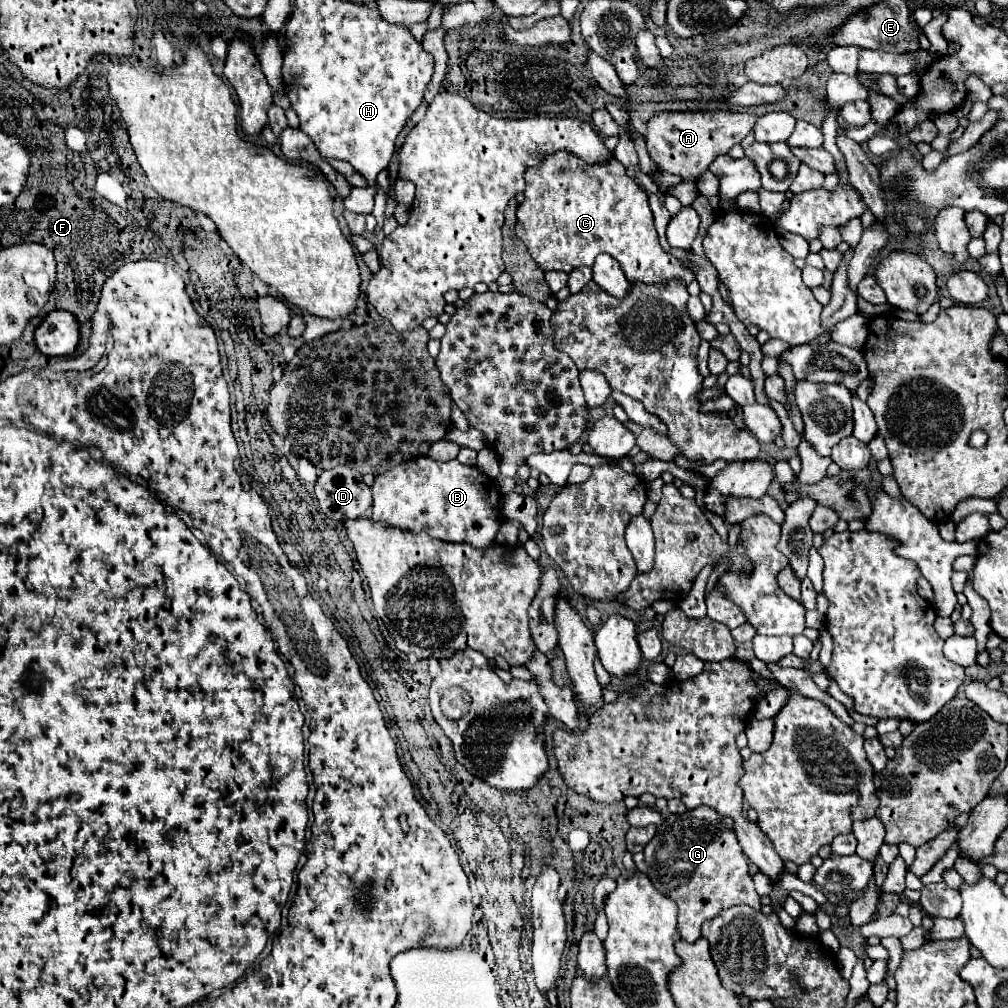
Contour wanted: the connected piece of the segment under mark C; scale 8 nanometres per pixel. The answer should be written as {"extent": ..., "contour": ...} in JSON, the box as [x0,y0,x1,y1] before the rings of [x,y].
{"extent":[515,150,695,286],"contour":[[[559,150],[547,156],[539,166],[527,168],[525,182],[527,182],[527,188],[523,192],[525,200],[517,208],[515,232],[543,272],[561,270],[569,274],[579,266],[593,266],[599,254],[609,254],[619,262],[621,270],[625,272],[631,284],[643,282],[667,286],[671,280],[679,280],[685,286],[689,286],[695,280],[695,274],[689,268],[681,266],[681,262],[675,256],[667,254],[661,248],[647,194],[625,174],[625,168],[617,160],[587,166],[575,154]]]}

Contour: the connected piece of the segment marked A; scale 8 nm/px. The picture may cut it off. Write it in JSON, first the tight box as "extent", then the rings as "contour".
{"extent":[647,112,757,180],"contour":[[[661,112],[647,124],[647,150],[661,172],[677,174],[683,180],[697,180],[709,168],[711,160],[727,154],[749,132],[753,132],[757,116],[745,112]]]}

